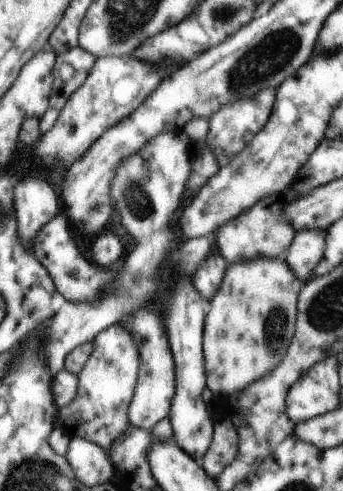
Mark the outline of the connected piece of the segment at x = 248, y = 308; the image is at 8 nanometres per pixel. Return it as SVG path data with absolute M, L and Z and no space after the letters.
M258 258L230 265L216 296L209 303L203 334L207 387L217 396L230 398L242 393L280 364L295 331L297 300L304 286L284 259Z

